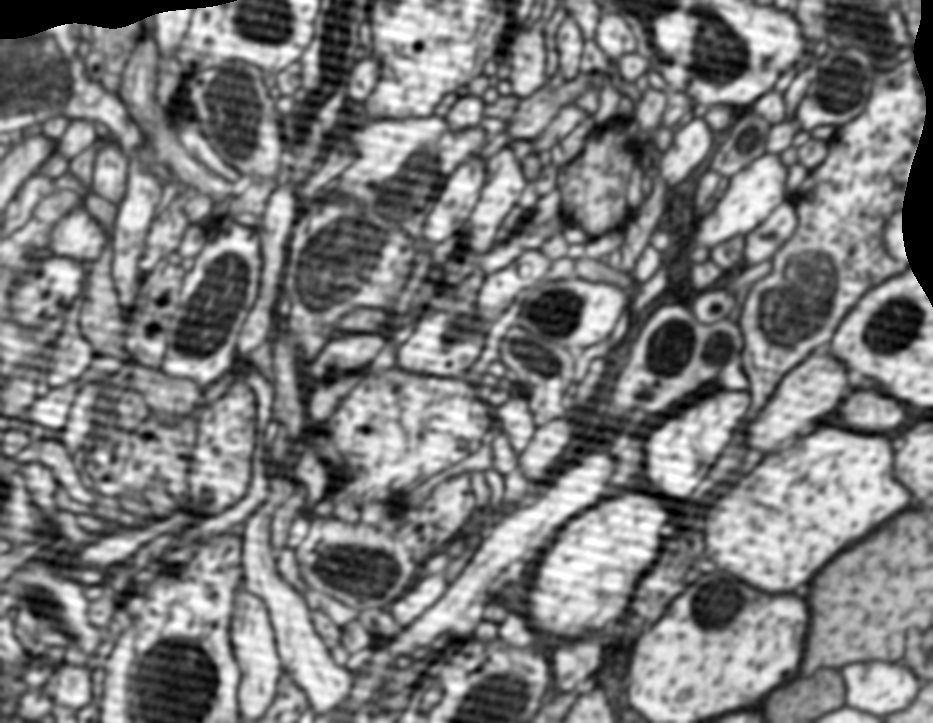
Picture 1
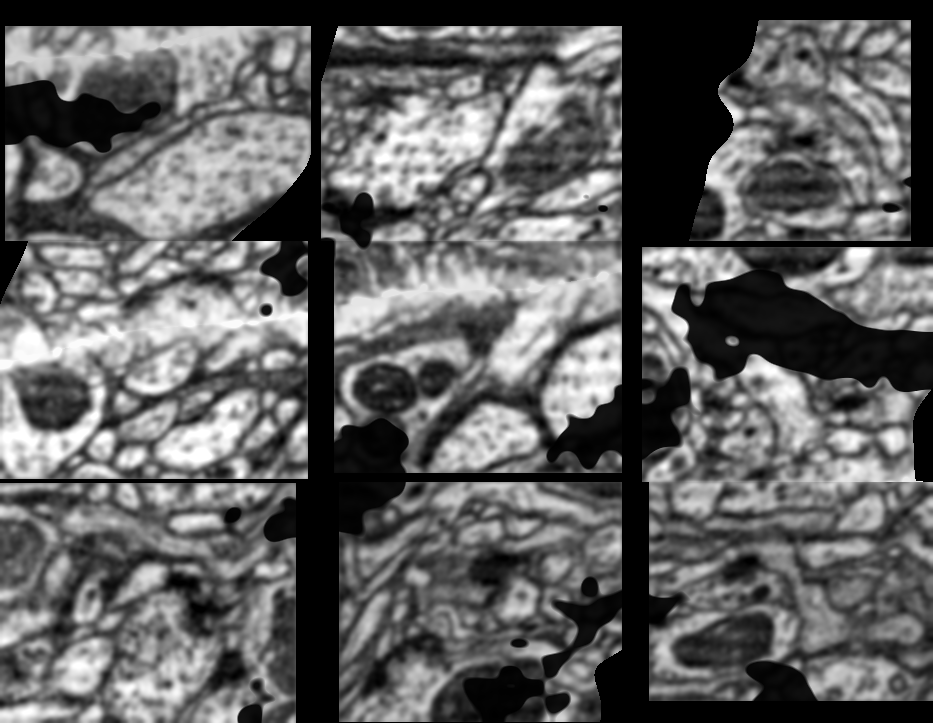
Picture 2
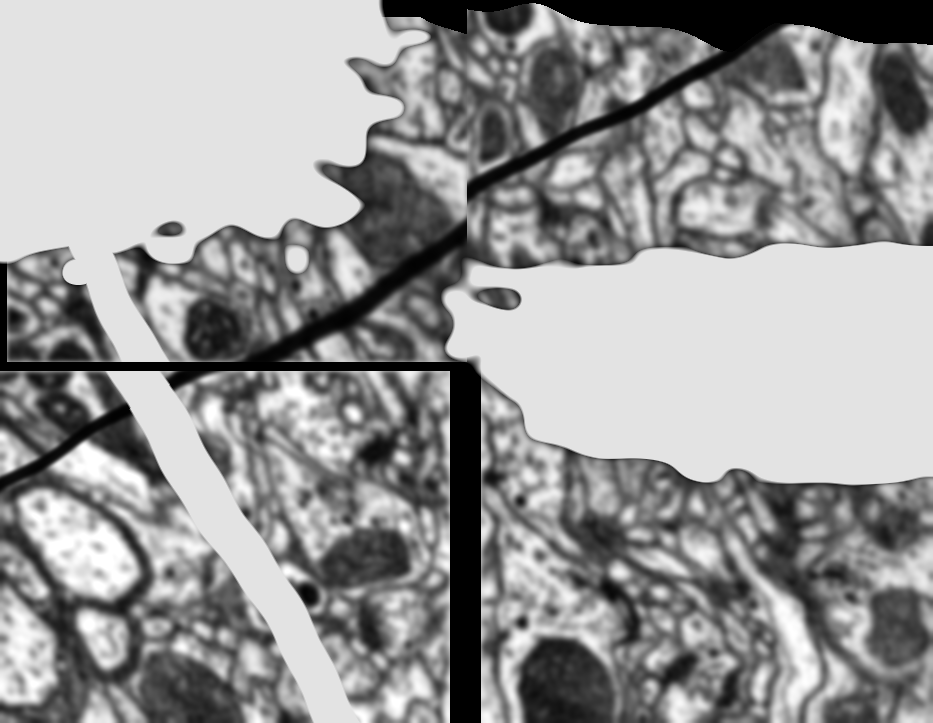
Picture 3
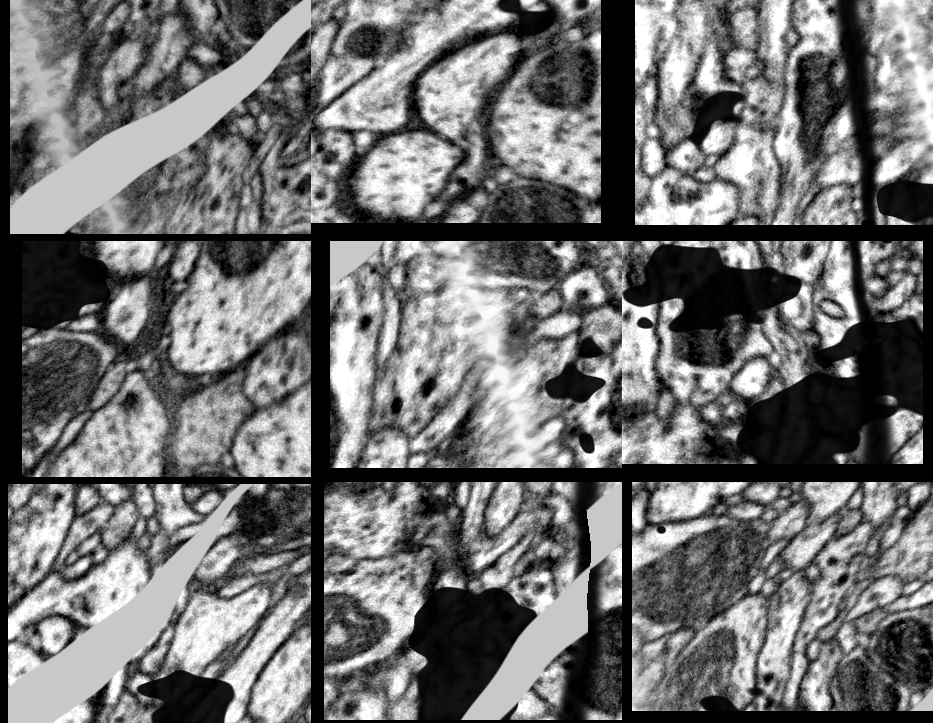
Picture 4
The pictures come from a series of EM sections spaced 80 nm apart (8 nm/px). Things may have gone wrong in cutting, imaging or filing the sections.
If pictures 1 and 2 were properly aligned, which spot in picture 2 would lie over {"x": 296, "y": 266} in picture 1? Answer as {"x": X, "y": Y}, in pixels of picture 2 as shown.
{"x": 12, "y": 511}

